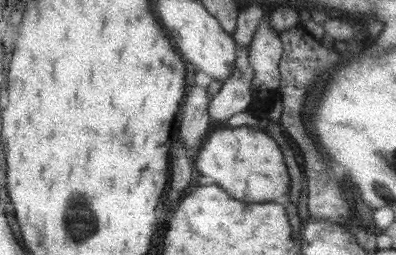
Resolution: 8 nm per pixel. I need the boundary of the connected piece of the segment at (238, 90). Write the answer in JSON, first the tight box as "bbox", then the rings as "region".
{"bbox":[209,45,255,121],"region":[[[239,45],[239,61],[237,71],[229,81],[223,83],[221,91],[211,99],[209,115],[213,121],[229,121],[233,115],[243,113],[251,105],[253,97],[253,81],[255,81],[255,67],[251,65],[249,57],[251,45]]]}

